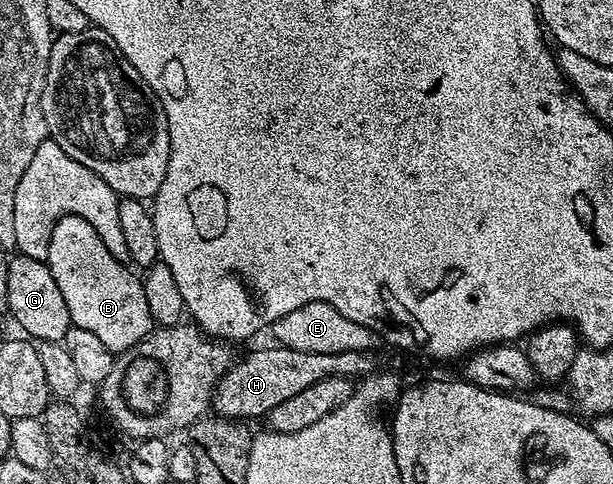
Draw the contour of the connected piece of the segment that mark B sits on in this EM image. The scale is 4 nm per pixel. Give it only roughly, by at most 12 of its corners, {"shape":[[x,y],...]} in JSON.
{"shape":[[84,217],[50,230],[44,262],[73,326],[115,353],[152,320],[143,280]]}

